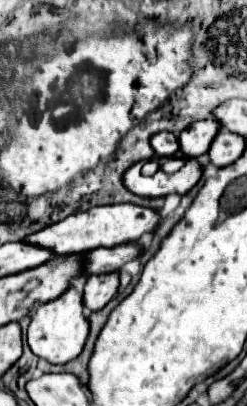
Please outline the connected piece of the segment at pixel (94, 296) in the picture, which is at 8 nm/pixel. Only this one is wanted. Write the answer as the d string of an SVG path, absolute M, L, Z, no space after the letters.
M106 273L106 275L90 275L84 287L84 305L92 311L102 309L118 291L118 273Z

